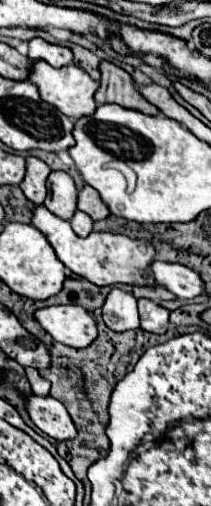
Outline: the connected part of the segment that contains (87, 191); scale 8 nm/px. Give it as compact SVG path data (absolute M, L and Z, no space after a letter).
M85 185L85 187L79 191L79 205L77 205L77 209L85 211L93 221L105 219L105 217L109 215L107 205L101 201L99 193L97 193L91 185Z

